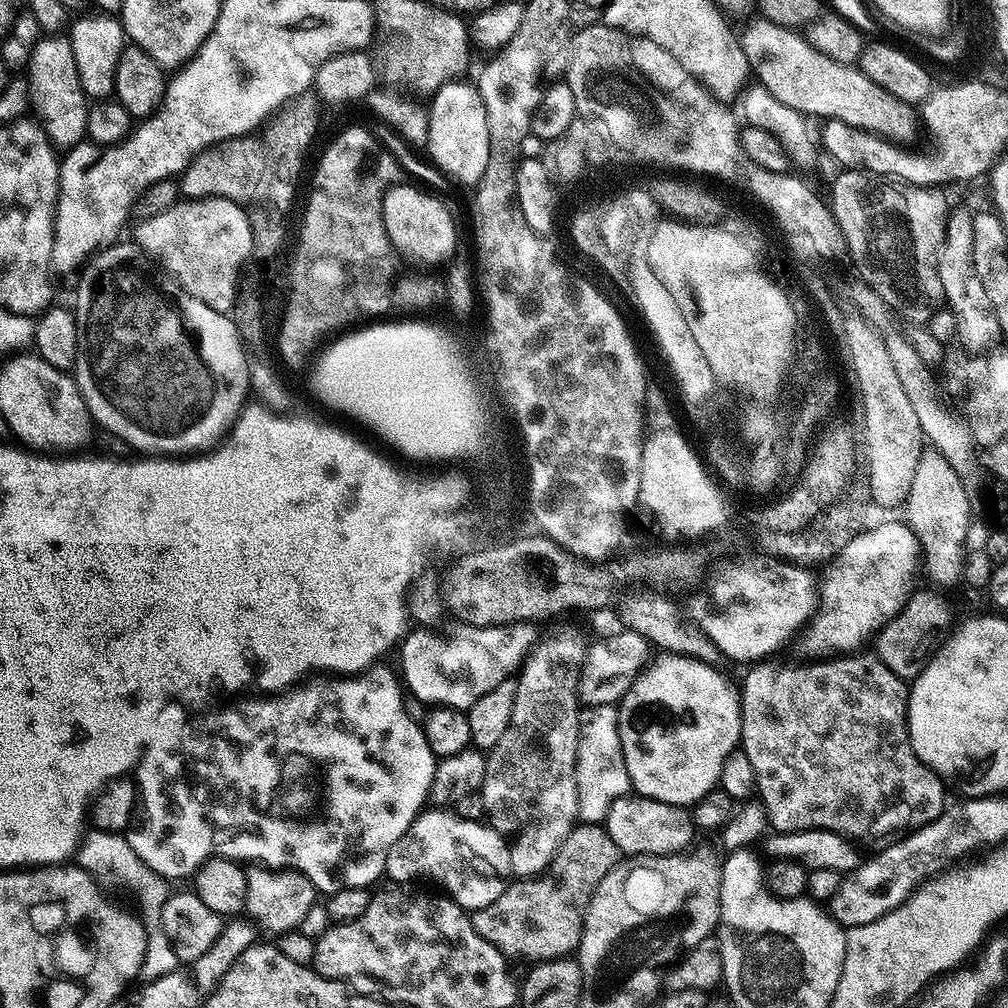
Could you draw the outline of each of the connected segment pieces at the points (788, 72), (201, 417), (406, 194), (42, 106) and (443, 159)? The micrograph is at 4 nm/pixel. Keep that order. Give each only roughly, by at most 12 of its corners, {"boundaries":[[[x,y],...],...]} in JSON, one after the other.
{"boundaries":[[[763,18],[751,75],[809,118],[907,141],[909,104]],[[117,242],[76,288],[74,379],[140,454],[211,449],[250,392],[225,313]],[[423,187],[384,193],[386,234],[401,257],[456,255],[456,220]],[[67,35],[26,65],[31,111],[57,149],[86,136],[89,97]],[[475,83],[431,97],[431,163],[474,186],[490,162],[486,106]]]}

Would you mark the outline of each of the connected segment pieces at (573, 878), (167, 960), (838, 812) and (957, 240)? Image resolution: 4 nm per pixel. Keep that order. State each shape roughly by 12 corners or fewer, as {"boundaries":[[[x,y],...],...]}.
{"boundaries":[[[577,823],[545,871],[471,913],[516,960],[568,958],[622,853]],[[92,830],[75,863],[113,872],[140,894],[148,931],[145,981],[177,971],[176,951],[160,924],[169,881],[123,835]],[[875,655],[756,662],[740,743],[776,832],[934,822]],[[953,207],[937,262],[963,347],[984,350],[1000,323],[974,270],[973,209]]]}

